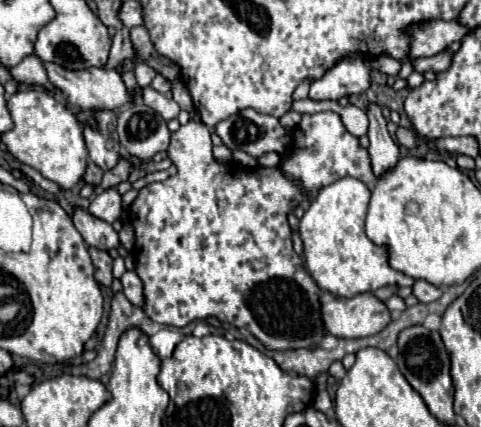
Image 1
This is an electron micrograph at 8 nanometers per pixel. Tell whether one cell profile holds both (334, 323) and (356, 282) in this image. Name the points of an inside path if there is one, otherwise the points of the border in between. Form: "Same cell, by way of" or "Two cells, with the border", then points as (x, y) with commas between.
Two cells, with the border (321, 291), (330, 292), (334, 296), (353, 298), (358, 294), (365, 294), (366, 292), (374, 293), (385, 286), (398, 285), (400, 287)

